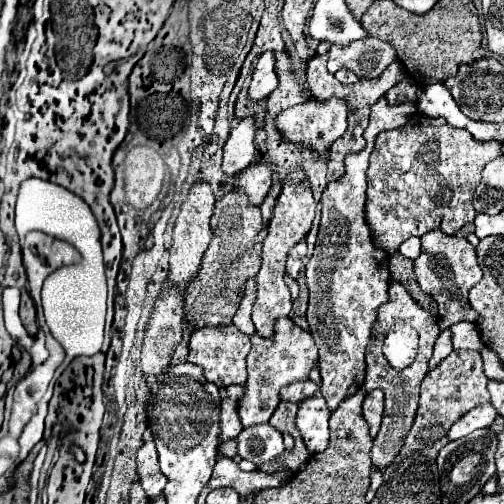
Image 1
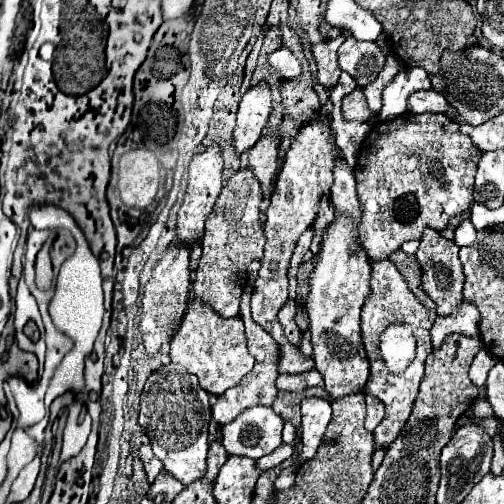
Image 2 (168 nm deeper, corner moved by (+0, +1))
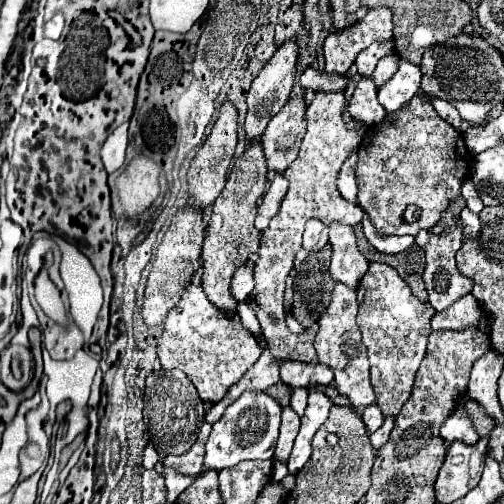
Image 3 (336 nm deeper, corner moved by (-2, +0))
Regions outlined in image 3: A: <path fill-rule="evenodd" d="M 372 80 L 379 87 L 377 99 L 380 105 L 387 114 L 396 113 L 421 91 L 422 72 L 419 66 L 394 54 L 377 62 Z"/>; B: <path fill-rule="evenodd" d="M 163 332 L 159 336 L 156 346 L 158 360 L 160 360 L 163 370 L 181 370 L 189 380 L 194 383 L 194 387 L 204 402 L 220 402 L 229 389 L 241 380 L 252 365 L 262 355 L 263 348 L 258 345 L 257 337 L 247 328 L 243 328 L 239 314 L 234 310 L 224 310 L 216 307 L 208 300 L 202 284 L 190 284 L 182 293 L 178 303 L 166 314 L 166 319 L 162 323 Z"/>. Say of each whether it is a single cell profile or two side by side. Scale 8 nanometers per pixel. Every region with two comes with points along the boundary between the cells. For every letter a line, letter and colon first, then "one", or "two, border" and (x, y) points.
A: two, border (399, 58), (396, 69), (391, 76), (378, 86)
B: one

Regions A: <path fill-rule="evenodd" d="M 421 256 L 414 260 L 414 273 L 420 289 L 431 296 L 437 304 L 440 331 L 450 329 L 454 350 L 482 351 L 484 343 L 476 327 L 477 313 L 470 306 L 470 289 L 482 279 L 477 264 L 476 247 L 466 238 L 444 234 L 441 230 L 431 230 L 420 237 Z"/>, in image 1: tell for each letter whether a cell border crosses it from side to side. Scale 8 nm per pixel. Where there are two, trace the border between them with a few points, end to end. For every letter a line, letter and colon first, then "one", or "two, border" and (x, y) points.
A: two, border (475, 323), (461, 320), (448, 328)

